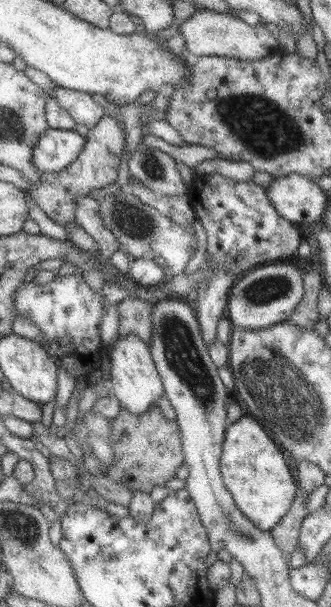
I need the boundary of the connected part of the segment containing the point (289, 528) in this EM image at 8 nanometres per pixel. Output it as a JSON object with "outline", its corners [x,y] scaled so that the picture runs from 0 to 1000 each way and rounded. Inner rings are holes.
{"outline":[[[897,804],[873,842],[813,875],[831,900],[843,901],[855,918],[864,918],[867,913],[885,913],[885,901],[900,898],[903,870],[915,853],[927,848],[918,837],[927,817],[927,812]]]}

